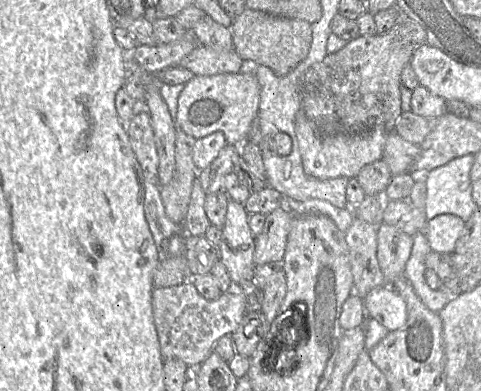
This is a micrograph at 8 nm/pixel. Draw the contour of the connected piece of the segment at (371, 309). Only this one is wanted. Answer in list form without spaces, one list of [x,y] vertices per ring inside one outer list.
[[[388,285],[375,287],[363,298],[368,318],[375,319],[389,331],[401,328],[407,319],[404,299]]]

